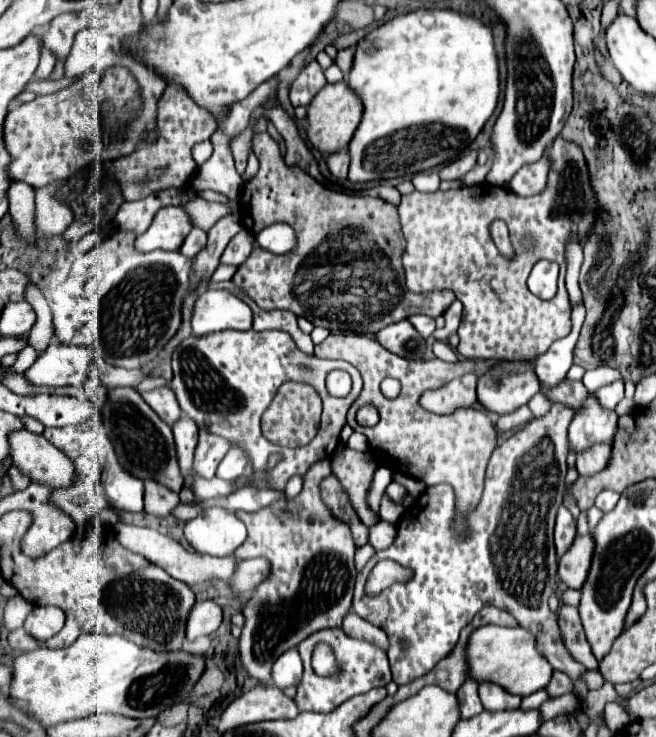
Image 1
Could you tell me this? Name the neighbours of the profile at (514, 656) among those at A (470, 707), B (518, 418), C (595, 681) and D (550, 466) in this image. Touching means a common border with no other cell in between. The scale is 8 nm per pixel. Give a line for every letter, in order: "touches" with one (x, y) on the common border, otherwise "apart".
A: touches (473, 679)
B: apart
C: apart
D: touches (536, 645)

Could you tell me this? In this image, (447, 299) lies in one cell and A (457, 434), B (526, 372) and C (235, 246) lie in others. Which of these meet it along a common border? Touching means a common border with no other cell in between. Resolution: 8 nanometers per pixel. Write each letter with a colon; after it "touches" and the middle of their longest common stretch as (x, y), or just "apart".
A: touches (352, 332)
B: apart
C: touches (247, 257)

